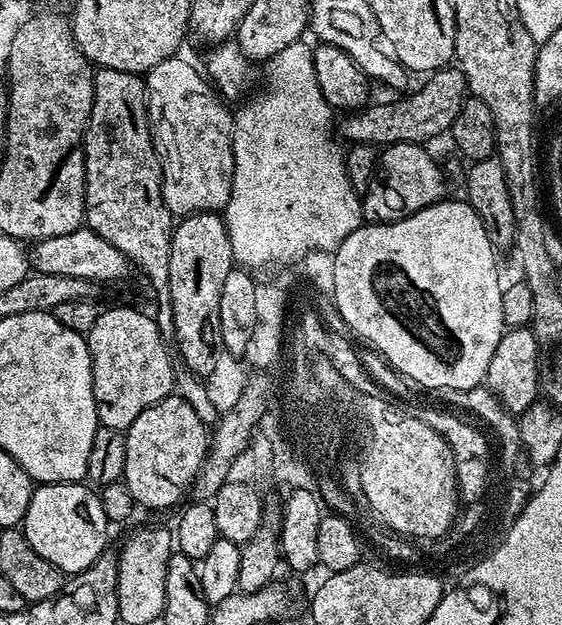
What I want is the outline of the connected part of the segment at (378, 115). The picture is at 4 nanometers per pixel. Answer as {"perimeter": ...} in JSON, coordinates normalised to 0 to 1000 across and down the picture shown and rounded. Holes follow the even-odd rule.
{"perimeter":[[[794,106],[765,118],[733,154],[685,165],[657,165],[630,176],[609,195],[601,195],[601,214],[616,227],[665,235],[708,232],[714,227],[758,230],[804,205],[831,154],[827,123],[819,109]],[[667,165],[667,166],[665,166]],[[612,218],[612,219],[610,219]]]}

